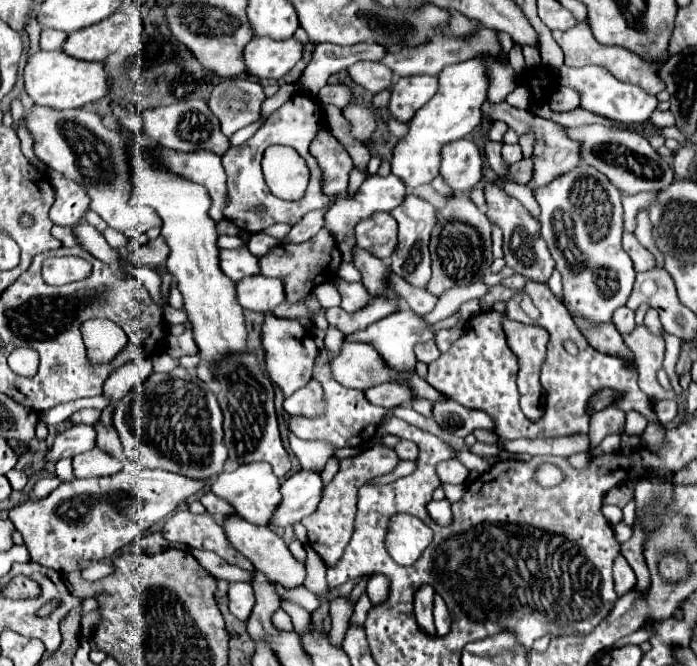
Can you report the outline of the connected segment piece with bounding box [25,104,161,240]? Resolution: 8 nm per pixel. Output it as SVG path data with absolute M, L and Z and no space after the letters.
M33 104L25 116L25 126L33 138L33 152L35 156L45 162L49 168L59 170L61 174L65 174L67 178L77 180L85 192L91 198L91 210L95 210L109 228L119 230L121 234L125 234L129 240L145 234L149 228L159 228L161 226L161 218L157 218L155 210L149 208L133 208L129 206L129 186L125 186L125 150L121 150L121 134L117 134L117 130L109 128L103 118L95 112L87 112L83 108L79 110L55 110L51 106L39 106Z

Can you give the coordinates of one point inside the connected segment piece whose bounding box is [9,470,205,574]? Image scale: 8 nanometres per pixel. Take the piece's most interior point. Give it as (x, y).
(90, 519)

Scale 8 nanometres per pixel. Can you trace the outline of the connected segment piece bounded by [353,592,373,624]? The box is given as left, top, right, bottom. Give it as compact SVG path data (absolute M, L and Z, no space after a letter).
M367 593L361 594L359 598L359 602L355 604L355 616L353 616L353 620L357 622L357 624L363 624L365 622L365 618L367 618L367 612L371 610L371 600L369 600L369 596Z

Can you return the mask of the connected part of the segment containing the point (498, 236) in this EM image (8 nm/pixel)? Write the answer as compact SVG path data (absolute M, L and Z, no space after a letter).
M497 226L492 228L492 252L495 258L503 258L503 233Z

